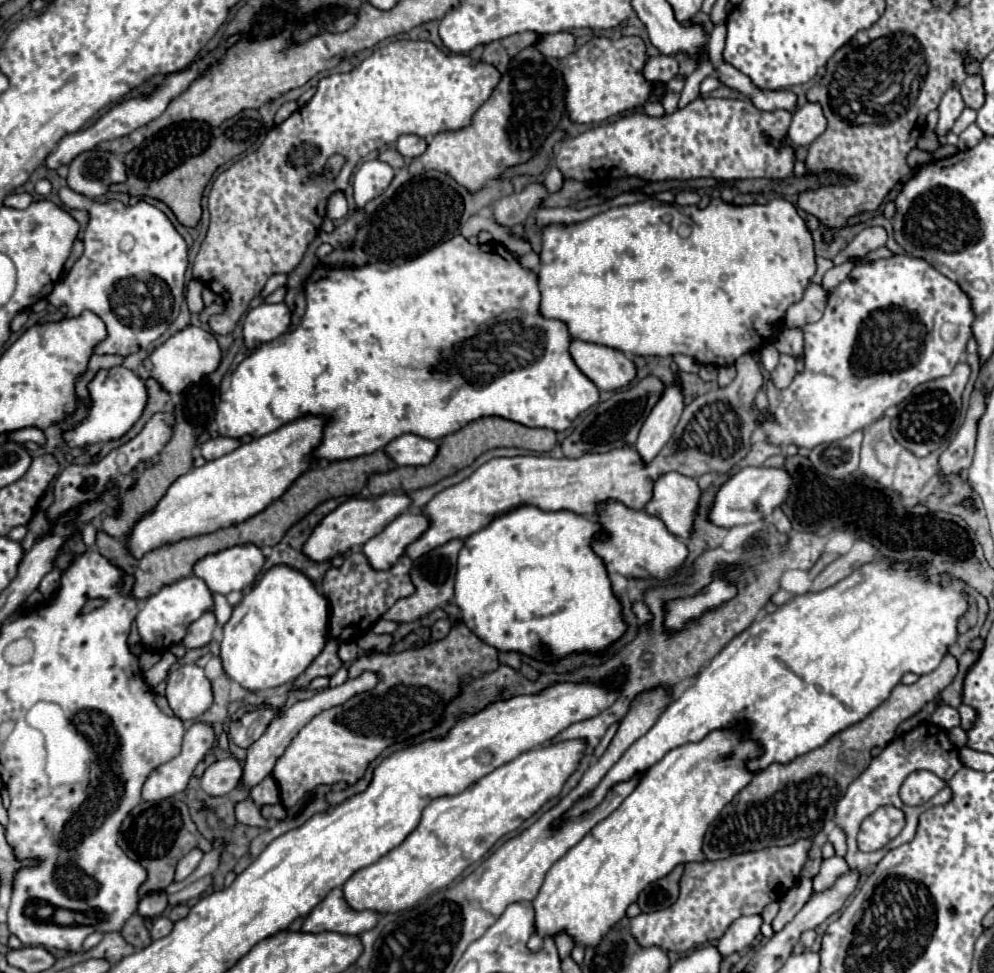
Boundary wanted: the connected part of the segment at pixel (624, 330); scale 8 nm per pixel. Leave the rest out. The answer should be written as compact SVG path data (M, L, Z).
M719 198L711 200L707 208L699 210L697 206L683 206L679 210L683 216L687 216L691 222L691 234L687 238L681 238L677 234L677 228L673 226L673 220L665 220L669 214L669 206L657 204L653 200L637 202L637 204L625 204L611 208L607 212L595 214L583 222L573 224L549 224L543 228L543 246L539 252L541 268L539 268L539 290L541 290L541 314L545 318L561 320L567 324L569 336L573 340L585 340L601 346L615 348L623 354L633 356L675 356L685 354L695 358L699 364L715 364L715 366L731 366L741 354L759 350L767 342L771 342L779 332L779 322L783 320L787 308L803 298L803 290L809 284L811 276L815 274L815 252L813 252L813 238L811 232L805 226L805 220L797 214L795 206L789 204L783 198L775 198L767 204L751 204L751 206L733 206Z

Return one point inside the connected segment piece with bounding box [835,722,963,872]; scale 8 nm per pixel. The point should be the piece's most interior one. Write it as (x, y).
(879, 785)

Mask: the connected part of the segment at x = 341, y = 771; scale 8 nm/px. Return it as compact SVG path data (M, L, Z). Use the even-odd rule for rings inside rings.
M455 620L449 636L435 644L399 654L365 654L357 658L349 666L349 674L371 670L381 676L379 684L371 692L359 694L315 716L289 742L271 772L281 792L281 804L287 808L293 806L305 792L319 784L357 782L381 750L431 730L445 702L457 696L459 680L473 670L493 672L499 666L497 654L497 648L485 644L461 620Z

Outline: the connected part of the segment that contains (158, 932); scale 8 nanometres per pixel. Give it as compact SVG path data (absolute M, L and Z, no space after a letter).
M157 916L153 922L151 922L151 938L153 940L159 940L163 936L167 936L173 928L173 922L167 918L167 916Z

